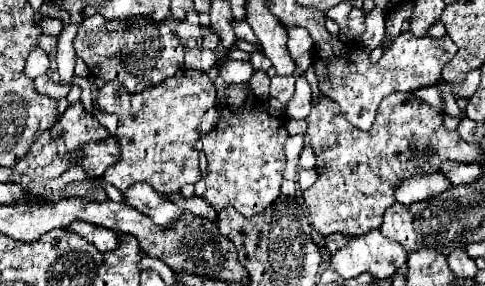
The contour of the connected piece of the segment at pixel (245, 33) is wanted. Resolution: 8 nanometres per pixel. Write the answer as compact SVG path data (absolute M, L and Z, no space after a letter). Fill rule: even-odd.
M233 21L233 31L235 31L237 39L245 40L250 43L258 43L258 47L260 47L260 43L256 38L255 33L245 21Z

